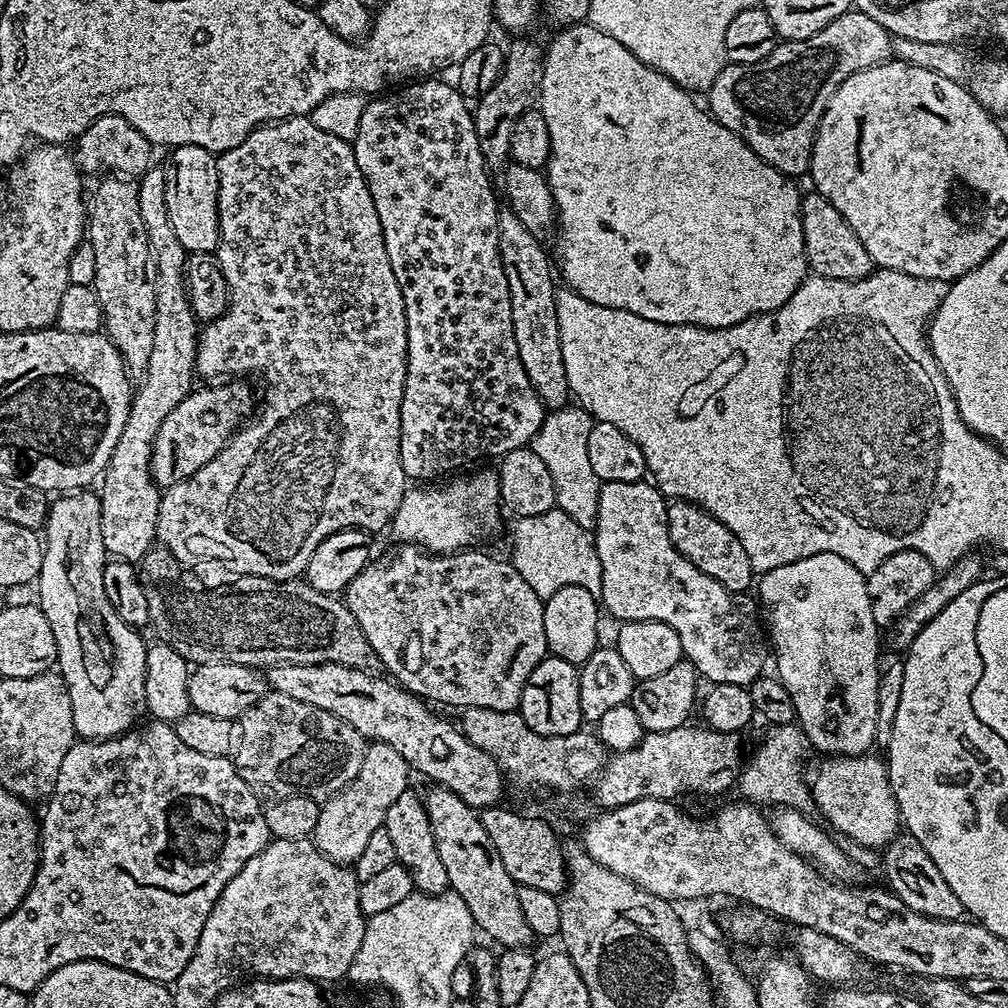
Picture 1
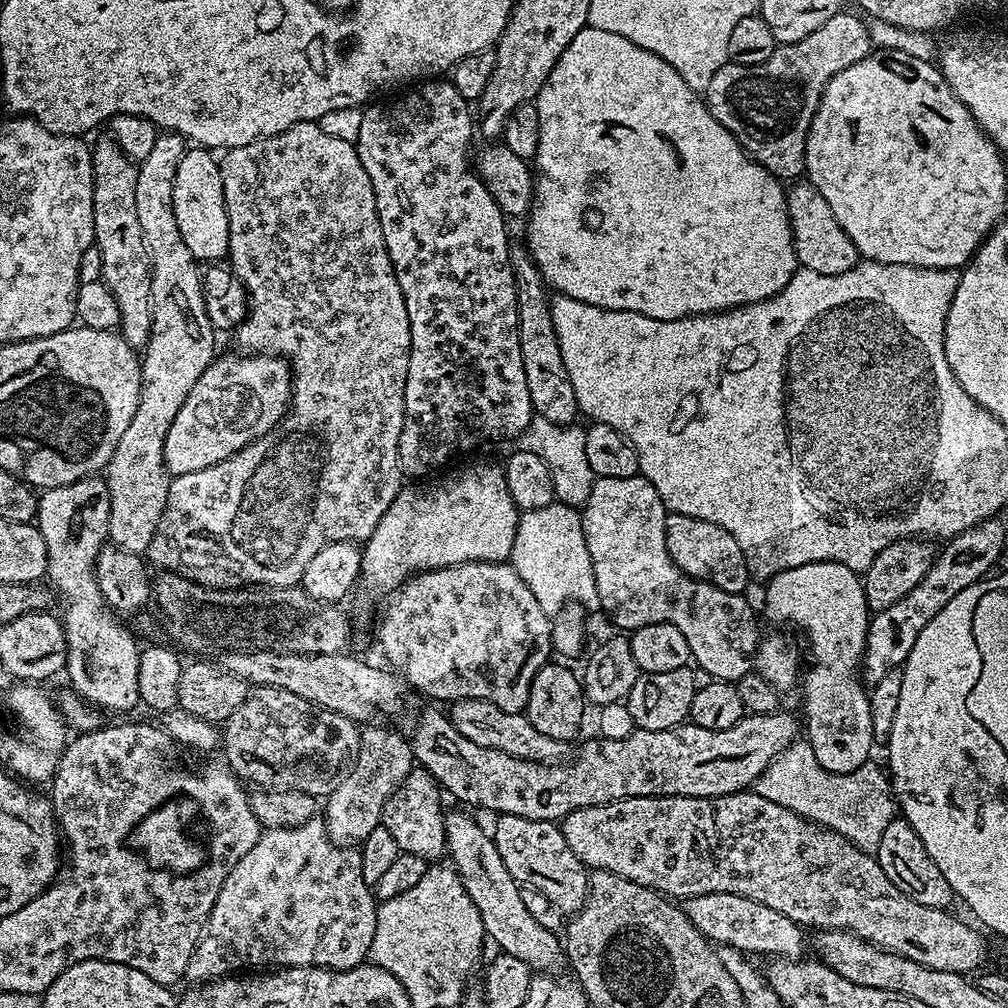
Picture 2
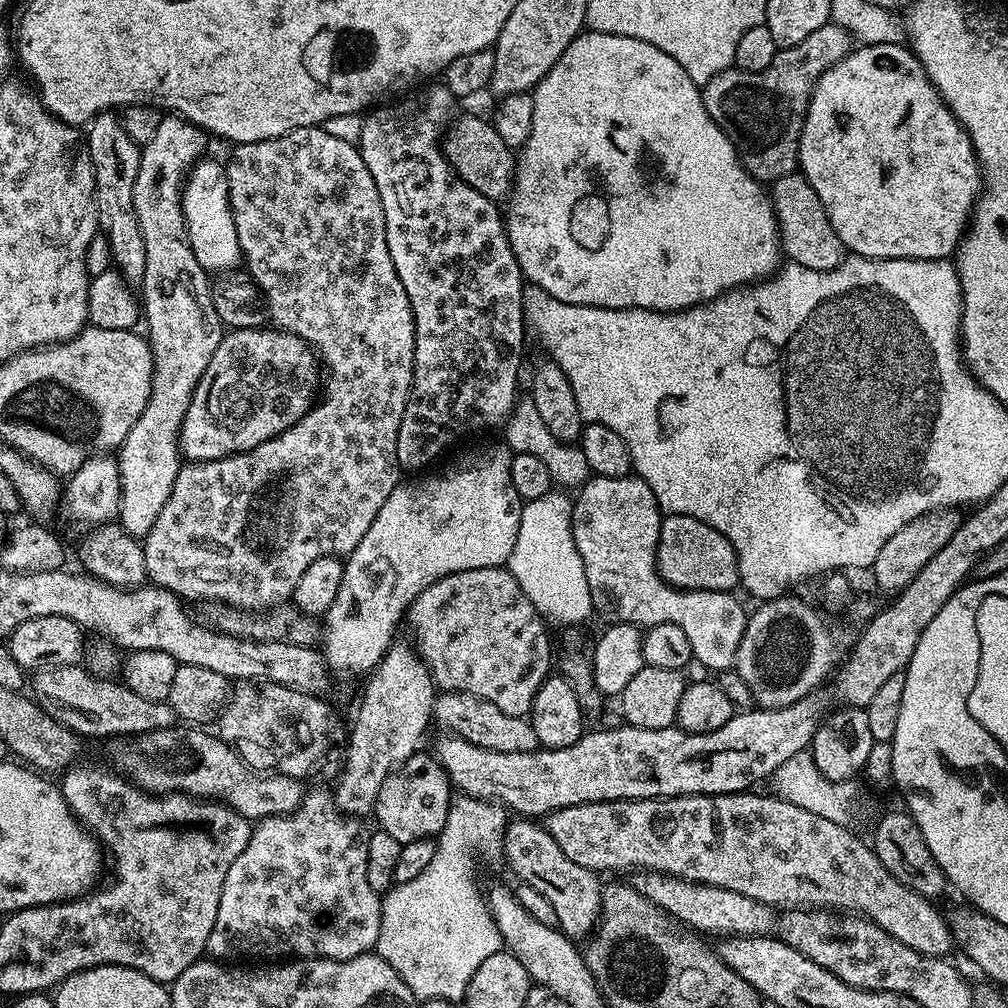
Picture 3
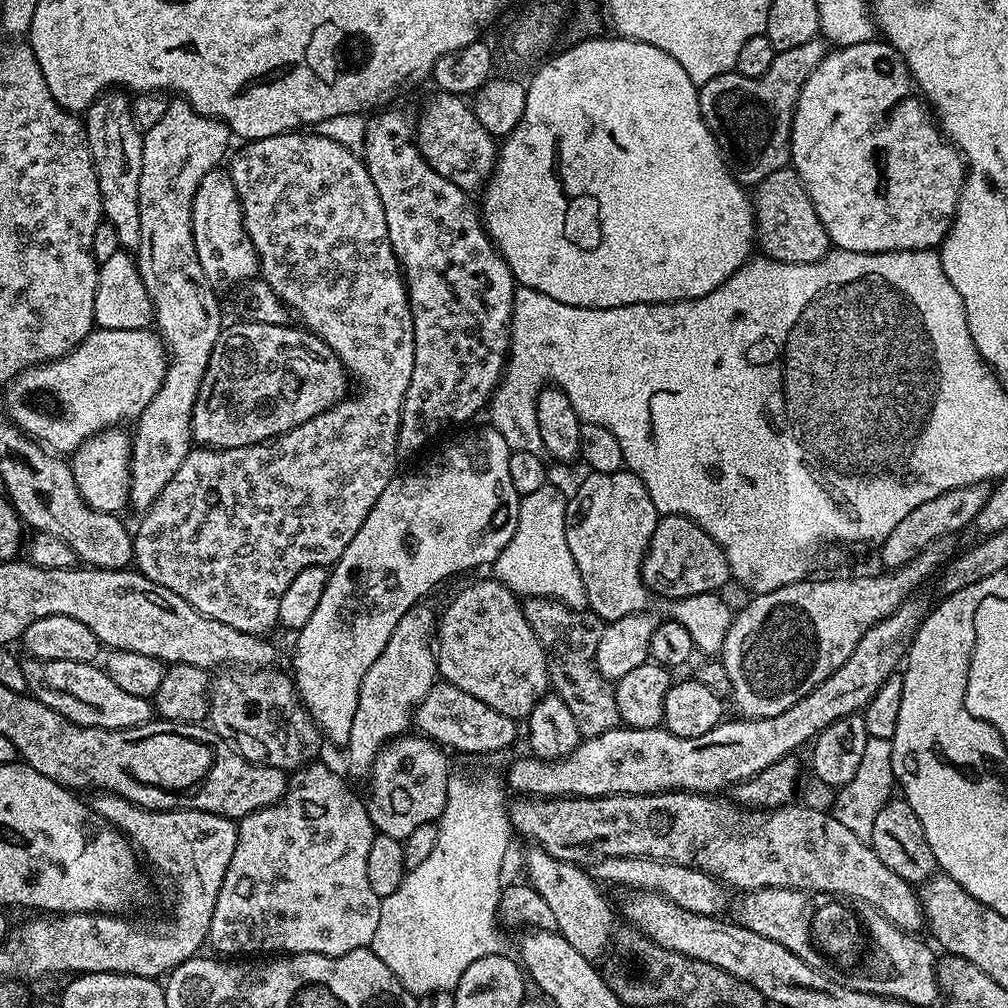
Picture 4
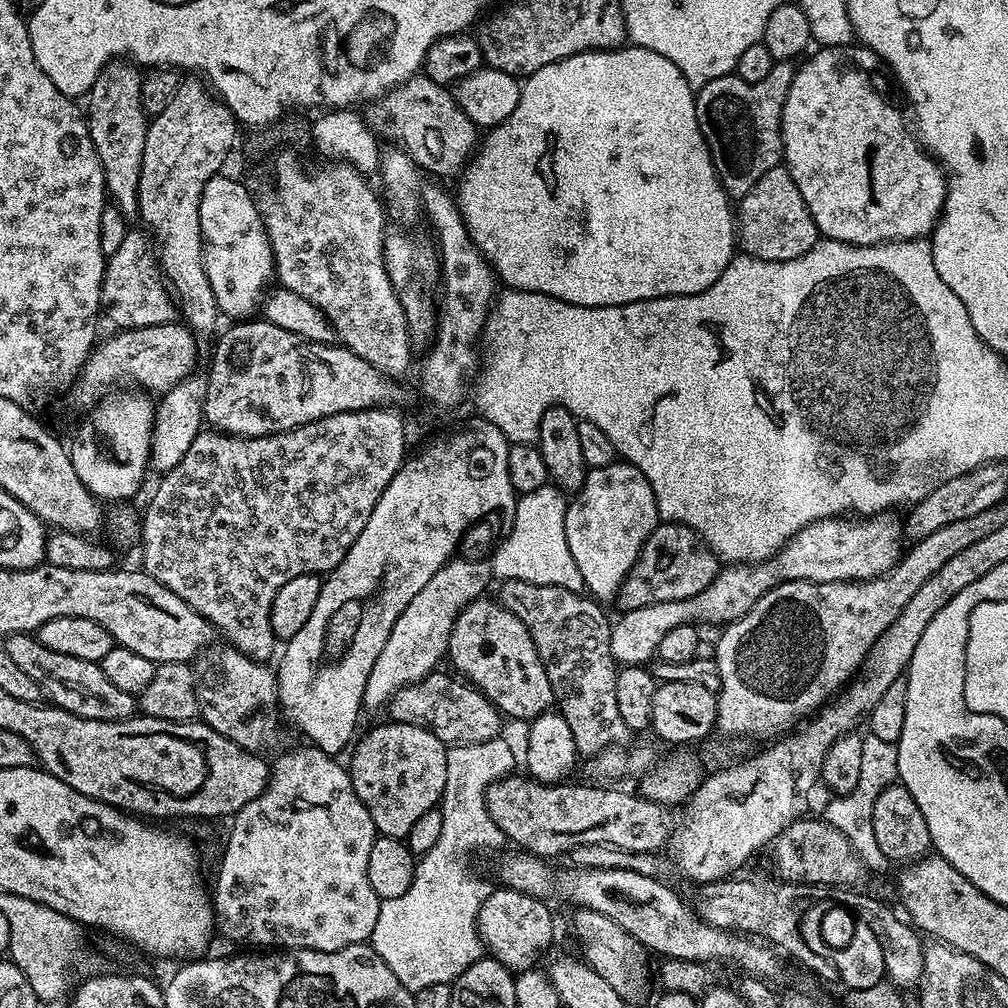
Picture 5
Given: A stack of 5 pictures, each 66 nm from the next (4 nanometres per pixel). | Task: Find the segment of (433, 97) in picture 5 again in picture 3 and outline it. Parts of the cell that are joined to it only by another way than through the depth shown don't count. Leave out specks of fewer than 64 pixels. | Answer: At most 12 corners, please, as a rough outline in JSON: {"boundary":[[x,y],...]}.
{"boundary":[[464,116],[445,158],[478,194],[512,195],[517,157],[495,123]]}

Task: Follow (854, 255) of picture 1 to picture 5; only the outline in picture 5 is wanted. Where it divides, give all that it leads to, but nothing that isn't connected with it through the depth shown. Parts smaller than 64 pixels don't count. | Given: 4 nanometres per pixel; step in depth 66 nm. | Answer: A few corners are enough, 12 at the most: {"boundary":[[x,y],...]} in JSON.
{"boundary":[[787,167],[739,197],[743,255],[799,260],[816,223]]}

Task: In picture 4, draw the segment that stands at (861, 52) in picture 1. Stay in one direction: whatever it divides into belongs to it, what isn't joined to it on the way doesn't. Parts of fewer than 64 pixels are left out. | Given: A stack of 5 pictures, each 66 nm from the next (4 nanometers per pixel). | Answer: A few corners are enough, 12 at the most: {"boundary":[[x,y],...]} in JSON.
{"boundary":[[817,38],[770,70],[699,85],[702,118],[739,184],[789,167]]}

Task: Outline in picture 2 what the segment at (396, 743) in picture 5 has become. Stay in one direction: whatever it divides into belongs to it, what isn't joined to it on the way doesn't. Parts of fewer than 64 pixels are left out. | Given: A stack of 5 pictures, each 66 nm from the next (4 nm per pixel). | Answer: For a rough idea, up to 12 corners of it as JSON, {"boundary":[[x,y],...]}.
{"boundary":[[425,768],[384,807],[401,852],[436,862],[446,852],[442,789]]}

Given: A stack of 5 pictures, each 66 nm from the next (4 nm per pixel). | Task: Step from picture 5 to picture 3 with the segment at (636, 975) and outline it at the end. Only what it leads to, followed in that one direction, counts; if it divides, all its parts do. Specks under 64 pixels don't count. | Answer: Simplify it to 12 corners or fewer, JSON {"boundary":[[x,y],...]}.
{"boundary":[[516,818],[503,859],[554,906],[558,928],[587,937],[602,880],[570,862],[547,827]]}

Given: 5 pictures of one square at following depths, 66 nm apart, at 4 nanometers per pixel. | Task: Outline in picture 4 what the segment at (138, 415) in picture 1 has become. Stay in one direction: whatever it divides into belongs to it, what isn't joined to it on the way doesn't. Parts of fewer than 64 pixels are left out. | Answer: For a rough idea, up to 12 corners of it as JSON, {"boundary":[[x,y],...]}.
{"boundary":[[183,98],[143,133],[136,268],[168,355],[135,421],[143,514],[194,447],[222,331],[192,233],[232,131]]}

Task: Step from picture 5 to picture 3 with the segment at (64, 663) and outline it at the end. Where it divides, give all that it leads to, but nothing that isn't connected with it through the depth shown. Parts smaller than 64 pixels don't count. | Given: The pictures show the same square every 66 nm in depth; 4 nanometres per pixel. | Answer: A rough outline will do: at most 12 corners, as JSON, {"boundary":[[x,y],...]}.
{"boundary":[[80,664],[41,668],[31,695],[80,736],[177,727],[165,701]]}

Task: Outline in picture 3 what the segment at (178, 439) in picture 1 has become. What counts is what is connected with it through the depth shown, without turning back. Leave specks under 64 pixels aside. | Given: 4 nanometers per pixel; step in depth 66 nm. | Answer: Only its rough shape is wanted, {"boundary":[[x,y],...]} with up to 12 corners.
{"boundary":[[275,327],[225,331],[180,427],[185,461],[297,424],[322,368]]}

